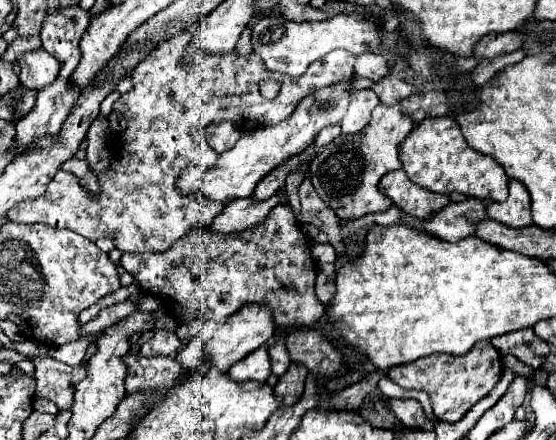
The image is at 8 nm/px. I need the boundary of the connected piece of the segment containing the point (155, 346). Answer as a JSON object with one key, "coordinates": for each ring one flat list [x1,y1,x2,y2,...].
{"coordinates":[[157,330,155,336,141,346,141,356,171,356,181,350,181,340,167,330]]}

